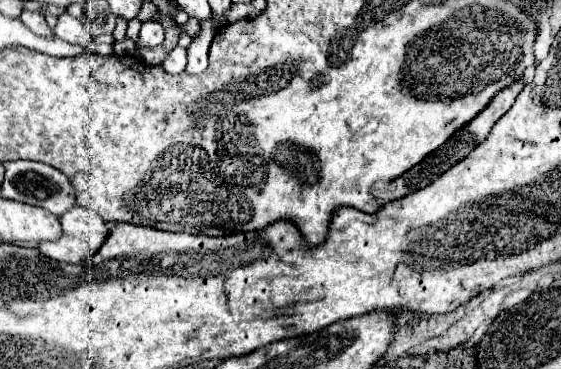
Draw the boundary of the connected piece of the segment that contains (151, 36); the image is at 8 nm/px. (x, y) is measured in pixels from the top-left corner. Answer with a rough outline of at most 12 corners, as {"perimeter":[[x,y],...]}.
{"perimeter":[[156,21],[140,27],[140,47],[164,41],[164,27]]}

